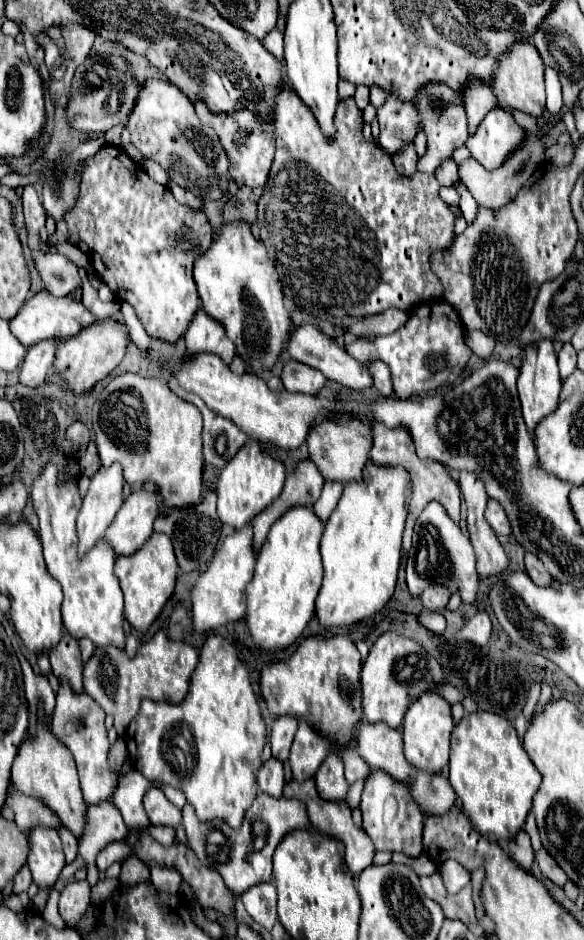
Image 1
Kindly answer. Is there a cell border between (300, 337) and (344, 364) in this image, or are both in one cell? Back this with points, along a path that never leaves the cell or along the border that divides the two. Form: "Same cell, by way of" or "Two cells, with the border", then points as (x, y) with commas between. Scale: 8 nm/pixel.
Same cell, by way of (344, 362)

